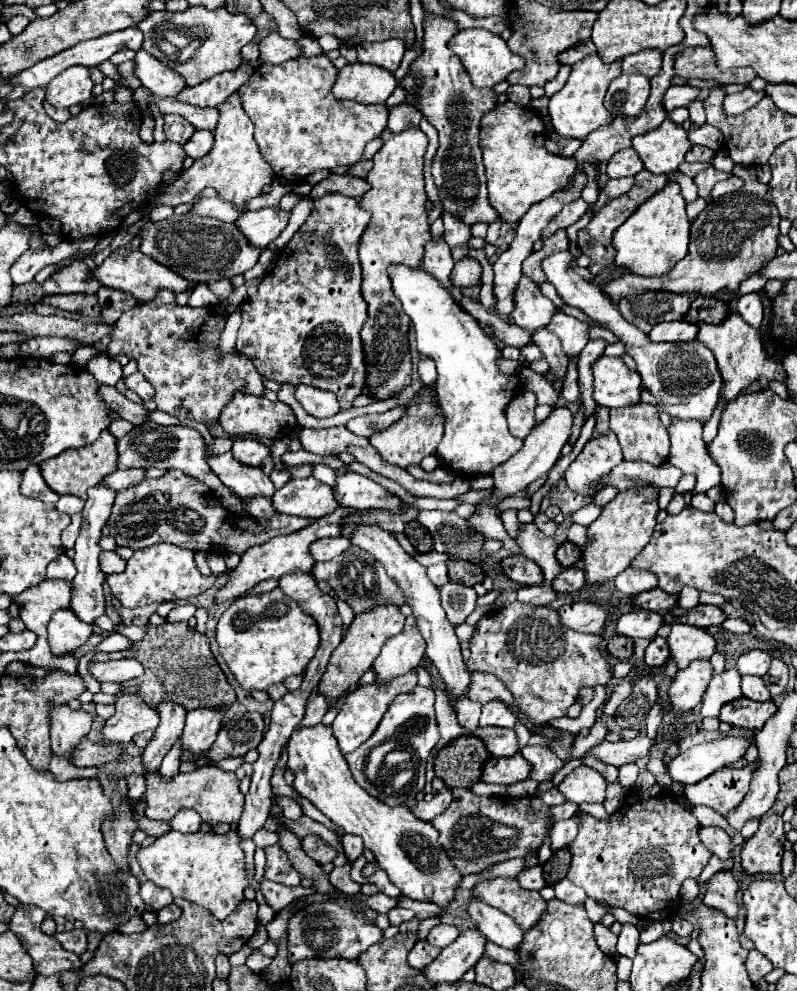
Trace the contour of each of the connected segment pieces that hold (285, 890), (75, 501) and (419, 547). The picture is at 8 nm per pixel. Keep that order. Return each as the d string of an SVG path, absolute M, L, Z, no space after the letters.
M267 878L261 880L261 892L265 894L265 900L267 904L279 912L281 908L285 908L287 904L291 904L293 900L297 900L299 896L305 896L305 894L315 894L315 888L303 888L303 886L283 886L283 884L275 884Z
M61 496L59 498L59 502L57 502L57 508L59 508L59 512L65 512L65 514L77 514L77 512L81 512L83 510L83 500L81 498L77 498L77 496Z
M415 520L415 522L409 522L409 524L405 526L405 536L407 536L407 540L415 546L417 552L429 552L429 550L433 550L431 534L429 534L427 528L423 528L417 520Z

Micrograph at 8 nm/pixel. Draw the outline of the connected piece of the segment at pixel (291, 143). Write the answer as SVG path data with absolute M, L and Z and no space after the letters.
M299 56L279 66L261 64L239 88L241 104L255 124L255 140L273 172L287 182L301 182L317 170L351 166L363 158L367 142L387 126L385 106L341 102L331 96L337 68L327 56Z

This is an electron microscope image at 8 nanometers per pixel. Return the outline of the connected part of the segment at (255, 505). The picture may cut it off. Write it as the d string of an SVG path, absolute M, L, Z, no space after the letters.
M263 496L261 498L253 498L251 502L245 502L245 506L247 506L247 512L251 516L255 516L255 518L267 518L269 520L273 514L277 514L275 508L271 506L271 502L267 502Z

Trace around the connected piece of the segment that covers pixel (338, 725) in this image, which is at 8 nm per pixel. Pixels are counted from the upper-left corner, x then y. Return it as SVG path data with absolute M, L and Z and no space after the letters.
M411 670L411 672L407 672L407 674L399 676L399 678L395 678L391 684L387 684L387 686L383 686L383 688L379 688L379 686L375 686L375 684L367 684L367 686L355 688L355 690L347 696L347 700L343 702L343 706L341 706L337 718L333 720L333 726L331 726L331 728L333 728L333 734L335 734L337 742L339 742L341 752L343 752L343 754L349 754L349 752L357 750L357 748L375 732L375 728L379 726L379 722L381 722L381 718L383 718L387 706L391 704L391 700L393 700L397 694L401 694L401 692L411 692L411 690L415 688L415 684L417 684L417 674Z

